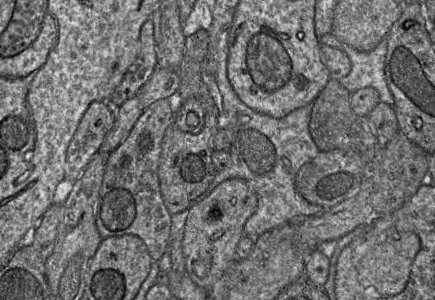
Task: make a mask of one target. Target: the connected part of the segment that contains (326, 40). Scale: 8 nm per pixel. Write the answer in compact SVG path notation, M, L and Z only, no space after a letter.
M332 33L323 35L320 43L340 49L348 55L351 61L351 71L339 81L350 93L361 88L372 87L378 91L381 102L394 105L394 97L385 77L386 38L368 52L356 50L339 41Z

